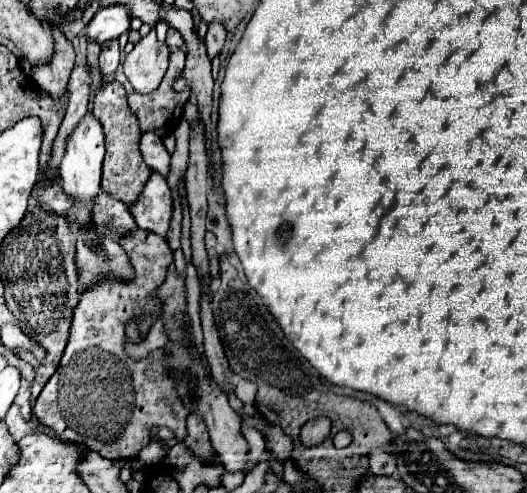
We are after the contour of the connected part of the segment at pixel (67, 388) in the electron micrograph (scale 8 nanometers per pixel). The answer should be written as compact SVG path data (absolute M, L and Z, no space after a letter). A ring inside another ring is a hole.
M140 228L120 236L118 244L132 260L136 276L128 284L124 280L100 280L100 284L80 294L68 346L52 380L36 398L32 416L52 428L58 438L86 444L98 454L104 452L110 460L130 460L150 442L148 430L152 426L166 426L176 432L176 440L182 440L186 436L188 410L180 404L172 380L164 376L162 352L150 354L140 362L130 360L124 352L124 324L130 318L138 318L142 332L148 332L158 316L158 302L150 296L164 282L166 270L174 262L172 250L166 238ZM86 350L108 354L86 354Z

